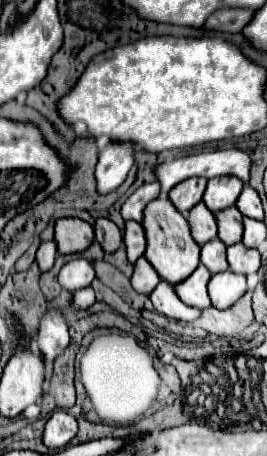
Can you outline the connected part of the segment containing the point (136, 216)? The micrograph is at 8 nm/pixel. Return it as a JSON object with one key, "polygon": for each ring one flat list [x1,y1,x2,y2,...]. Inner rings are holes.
{"polygon":[[146,183,146,185,142,185,142,187,138,187,126,201,124,201,124,205,122,205,122,217,128,221,128,219,132,219,132,221,142,221,142,217,144,217,144,209,146,209,146,205,150,203,150,201,154,201,154,199,158,199,160,197,160,183]]}

